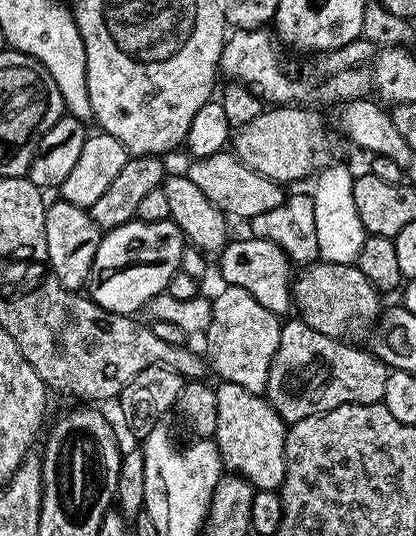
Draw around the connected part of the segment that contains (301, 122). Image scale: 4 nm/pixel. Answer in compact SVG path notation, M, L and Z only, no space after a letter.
M299 104L273 105L265 108L250 124L239 127L231 139L230 146L236 158L256 173L274 182L288 184L300 182L333 165L332 138L328 126L319 114L319 109L305 108Z

